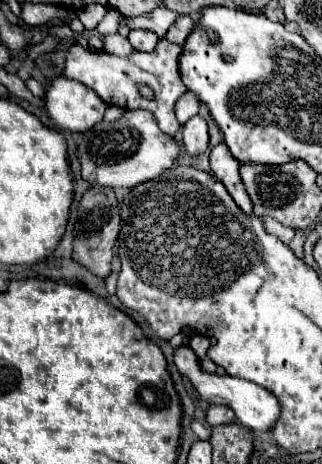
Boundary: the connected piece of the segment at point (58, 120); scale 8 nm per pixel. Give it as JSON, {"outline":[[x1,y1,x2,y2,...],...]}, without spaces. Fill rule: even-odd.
{"outline":[[55,78,47,86,45,110,53,126,71,132,83,132,91,130,91,126,103,120,107,104,91,88,79,82]]}

